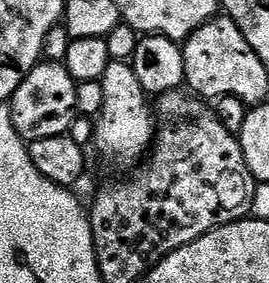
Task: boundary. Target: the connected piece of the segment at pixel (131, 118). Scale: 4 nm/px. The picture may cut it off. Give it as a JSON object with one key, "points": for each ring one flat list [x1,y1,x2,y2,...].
{"points":[[127,61,111,62,109,69,105,69,101,82,105,101,95,125,94,146,100,147,104,157,115,163,138,164,152,146,157,134,157,122,151,116,151,107,147,104,149,96,143,90,141,81,137,81,137,73]]}

